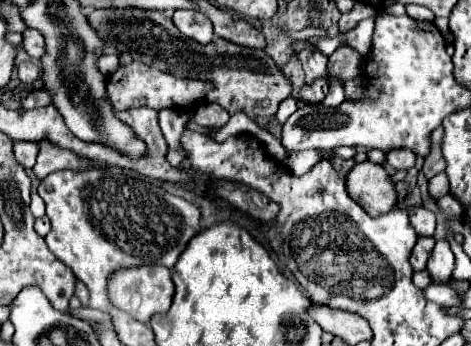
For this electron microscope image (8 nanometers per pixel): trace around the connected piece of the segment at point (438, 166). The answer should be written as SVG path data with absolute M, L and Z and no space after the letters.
M437 127L431 133L431 151L425 157L425 165L423 165L423 173L425 173L427 179L435 177L437 173L441 173L445 169L445 159L443 159L443 153L441 153L441 139L443 139L443 129Z

